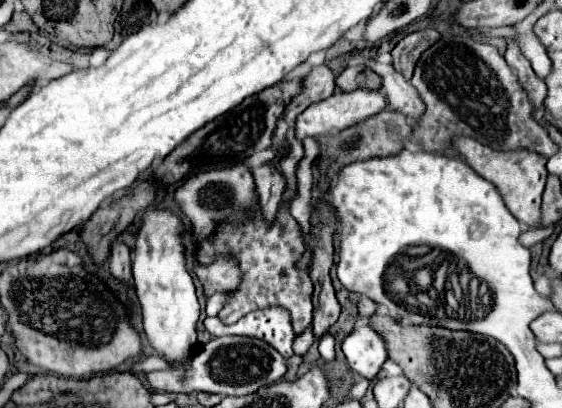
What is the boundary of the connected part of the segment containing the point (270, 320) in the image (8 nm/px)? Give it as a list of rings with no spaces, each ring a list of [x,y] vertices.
[[[269,307],[261,311],[253,311],[245,315],[241,321],[233,325],[223,325],[219,317],[207,317],[205,329],[211,335],[245,335],[245,337],[255,337],[261,339],[273,349],[277,349],[285,359],[293,355],[293,327],[291,327],[291,317],[285,309],[281,307]]]

